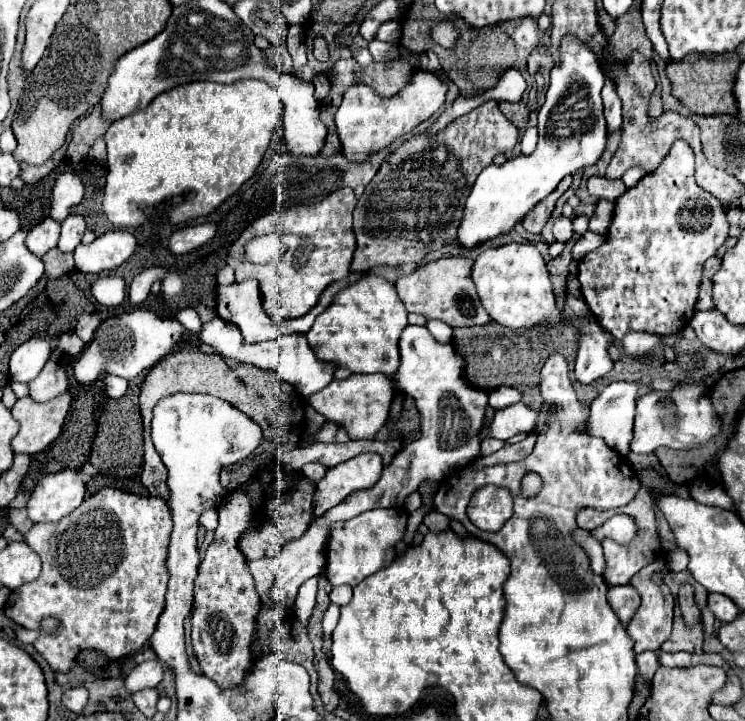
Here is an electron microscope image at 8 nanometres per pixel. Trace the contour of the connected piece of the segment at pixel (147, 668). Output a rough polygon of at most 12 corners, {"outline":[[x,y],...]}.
{"outline":[[147,660],[131,670],[125,686],[131,694],[157,688],[163,662]]}

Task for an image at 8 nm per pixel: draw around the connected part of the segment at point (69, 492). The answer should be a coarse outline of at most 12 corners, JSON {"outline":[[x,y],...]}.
{"outline":[[79,470],[43,476],[29,502],[33,522],[59,522],[85,500]]}

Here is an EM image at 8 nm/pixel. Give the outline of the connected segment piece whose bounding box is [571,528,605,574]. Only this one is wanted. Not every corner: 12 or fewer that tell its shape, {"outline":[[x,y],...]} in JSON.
{"outline":[[573,530],[575,542],[589,556],[593,570],[603,574],[603,548],[587,530]]}

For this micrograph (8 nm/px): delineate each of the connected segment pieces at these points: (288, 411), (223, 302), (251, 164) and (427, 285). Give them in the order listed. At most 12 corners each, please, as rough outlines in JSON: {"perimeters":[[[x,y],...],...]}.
{"perimeters":[[[191,350],[141,384],[145,428],[177,392],[217,396],[263,430],[259,468],[299,446],[305,400],[279,374]],[[255,280],[217,286],[217,314],[247,344],[283,336]],[[263,80],[183,84],[105,132],[119,228],[211,214],[281,118]],[[441,258],[395,282],[407,312],[451,328],[487,324],[471,258]]]}

